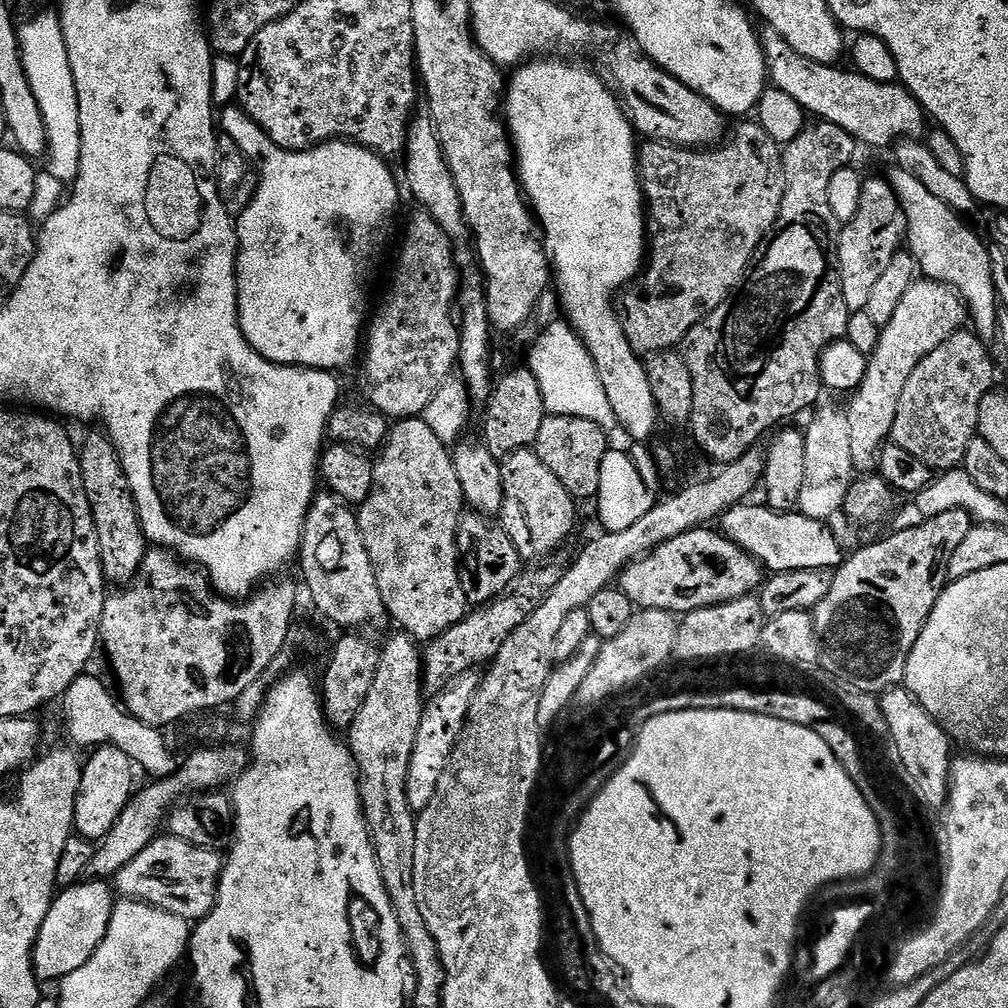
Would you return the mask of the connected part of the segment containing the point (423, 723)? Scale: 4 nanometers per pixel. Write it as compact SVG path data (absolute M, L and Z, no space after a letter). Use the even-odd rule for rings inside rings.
M456 686L435 693L431 699L420 716L420 725L412 740L412 757L408 760L408 804L413 810L425 808L436 792L436 783L452 750L454 733L464 716L460 692Z

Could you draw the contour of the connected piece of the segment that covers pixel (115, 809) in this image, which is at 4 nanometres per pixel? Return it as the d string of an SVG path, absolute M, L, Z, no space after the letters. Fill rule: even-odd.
M100 746L93 752L96 753L85 762L84 772L82 768L78 776L76 799L72 801L72 824L77 837L88 842L99 842L110 826L114 826L118 814L133 795L132 776L128 771L133 770L134 764L126 754L111 746Z

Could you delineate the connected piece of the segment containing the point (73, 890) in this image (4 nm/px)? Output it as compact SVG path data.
M105 881L77 882L61 892L64 893L61 896L59 893L49 906L32 946L32 973L41 982L59 982L74 974L74 970L86 966L94 950L98 950L112 916L114 892Z

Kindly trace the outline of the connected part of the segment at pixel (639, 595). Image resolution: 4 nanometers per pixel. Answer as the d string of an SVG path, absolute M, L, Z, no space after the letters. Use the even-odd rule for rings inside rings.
M701 526L678 534L625 565L618 576L618 589L627 603L636 610L687 614L751 597L762 584L760 565L745 556L731 540L708 531L712 530Z

